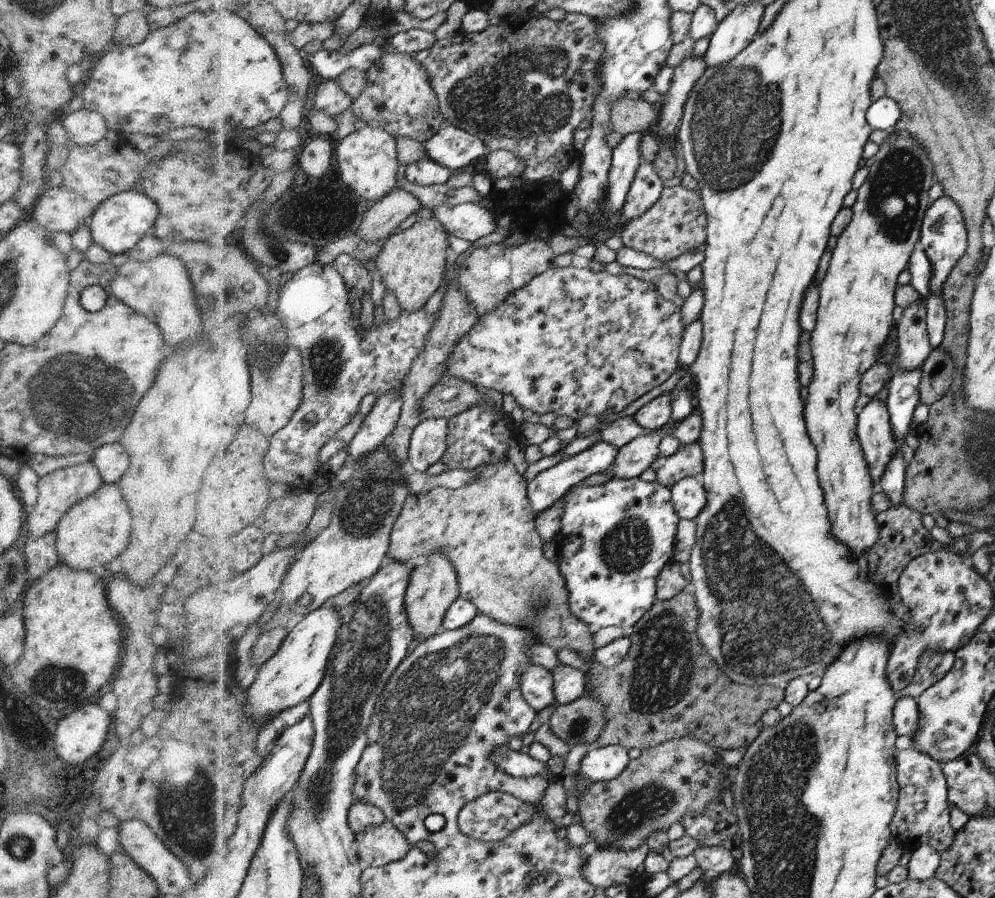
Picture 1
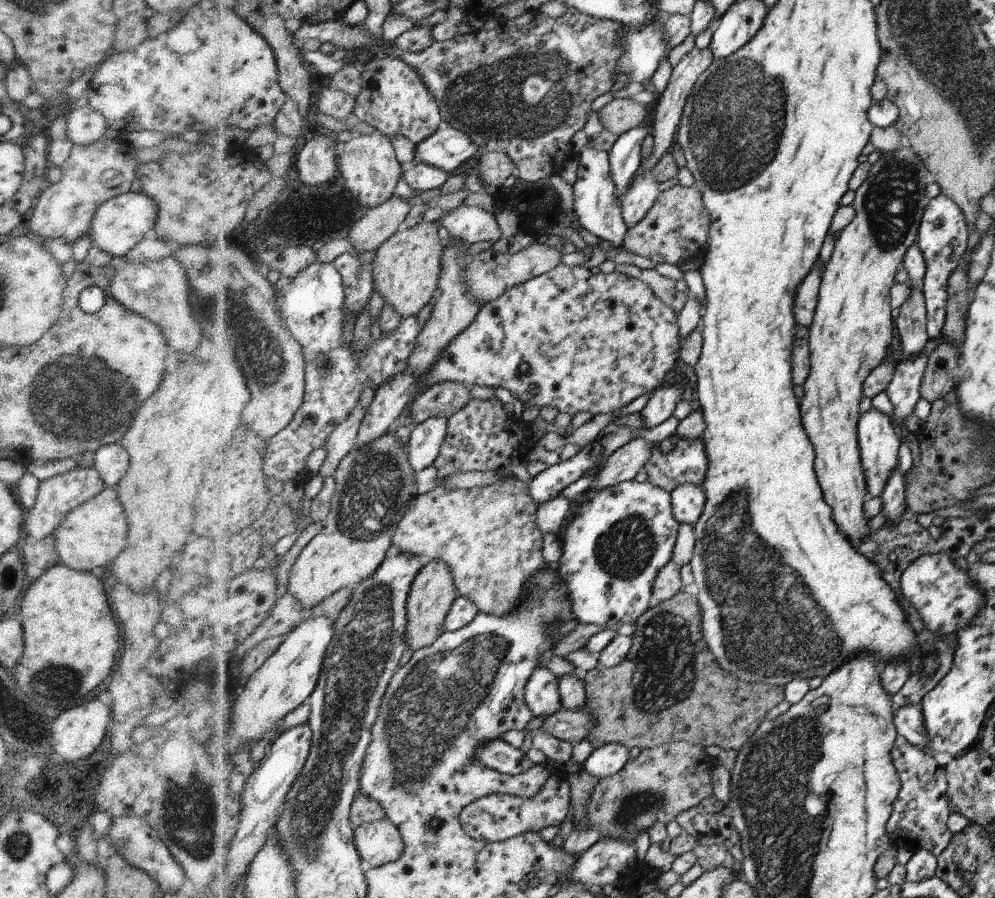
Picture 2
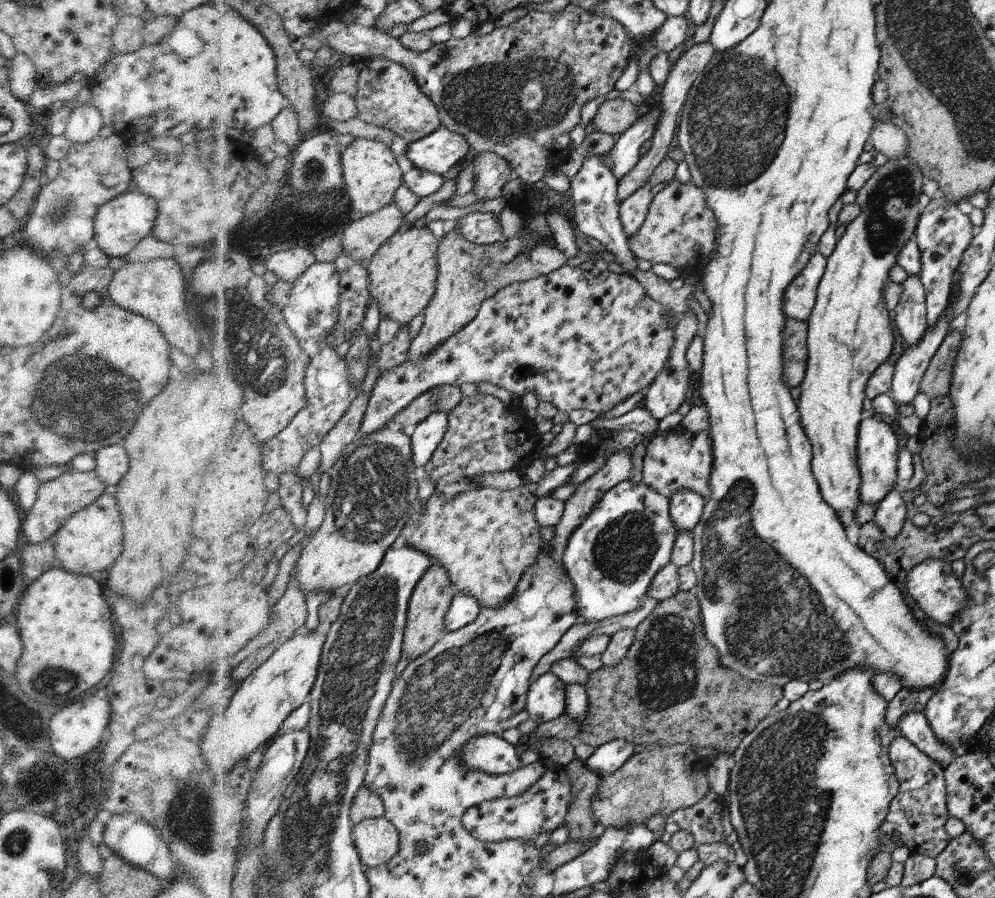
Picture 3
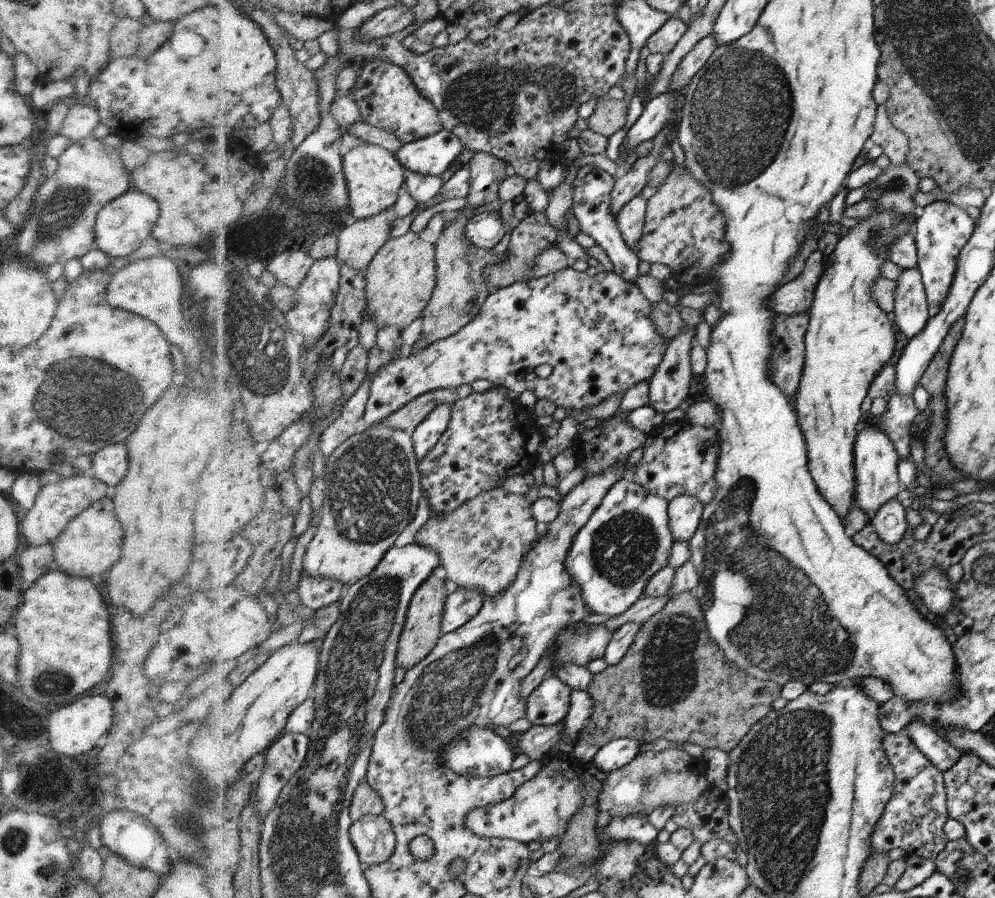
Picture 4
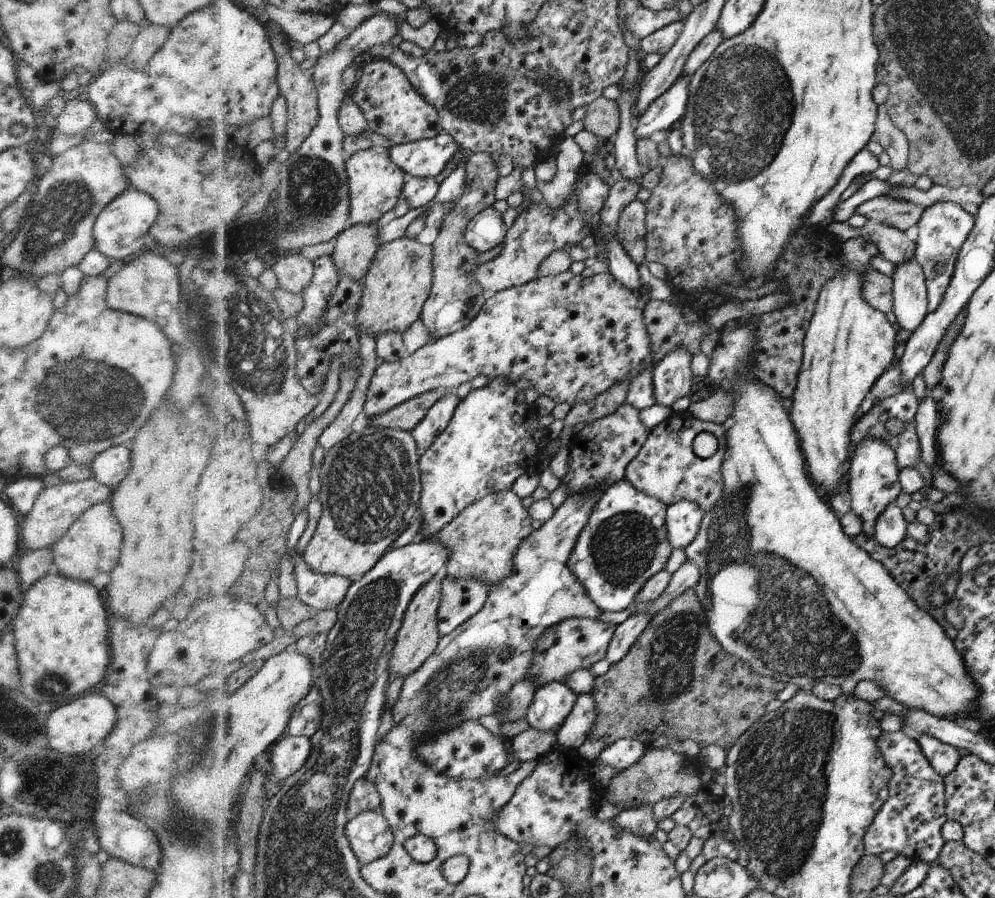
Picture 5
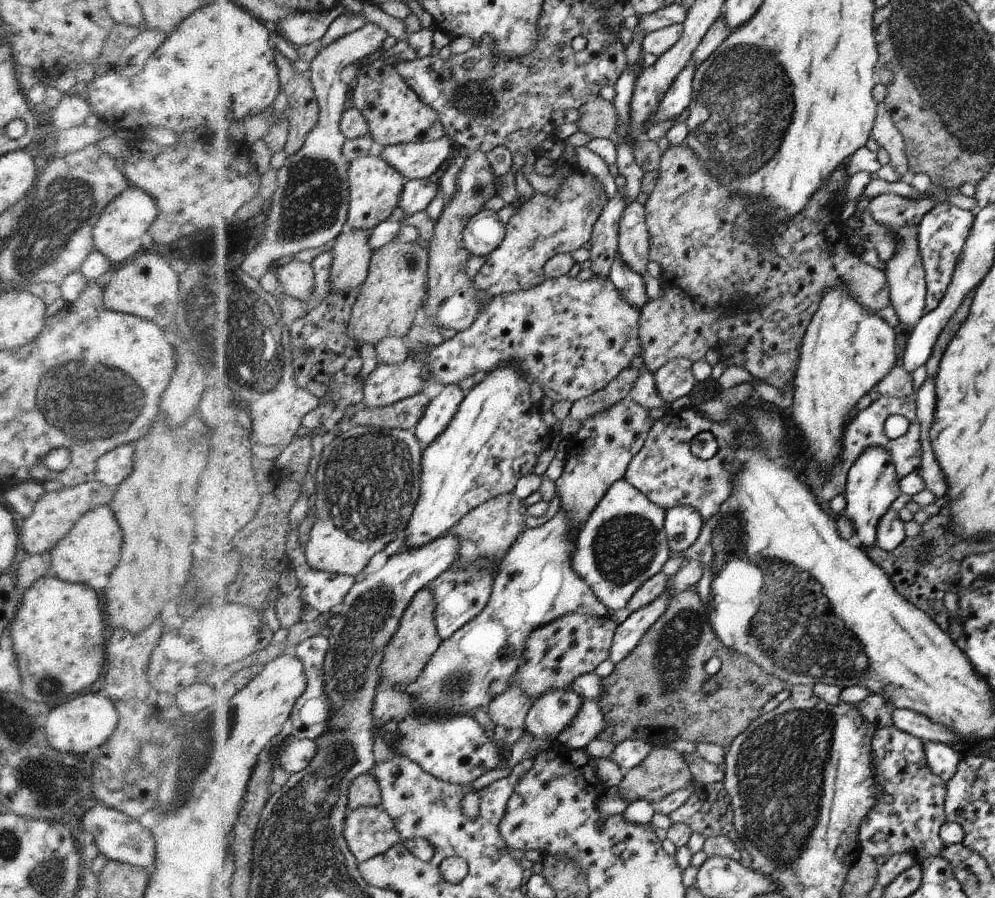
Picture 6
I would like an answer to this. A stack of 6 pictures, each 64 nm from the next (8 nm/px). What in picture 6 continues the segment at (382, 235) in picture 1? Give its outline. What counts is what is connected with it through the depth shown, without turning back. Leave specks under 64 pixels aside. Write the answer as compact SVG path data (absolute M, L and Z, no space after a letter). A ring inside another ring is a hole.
M352 230L337 239L335 271L332 272L334 291L357 290L368 281L376 250L370 246L372 230Z

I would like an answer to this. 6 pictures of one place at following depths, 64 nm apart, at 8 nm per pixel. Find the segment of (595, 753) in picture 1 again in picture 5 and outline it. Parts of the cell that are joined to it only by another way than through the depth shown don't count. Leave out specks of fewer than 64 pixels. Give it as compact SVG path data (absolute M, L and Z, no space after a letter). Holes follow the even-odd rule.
M618 739L612 745L608 745L605 750L602 750L597 759L602 764L622 771L632 766L632 764L636 764L647 750L648 747L638 740Z

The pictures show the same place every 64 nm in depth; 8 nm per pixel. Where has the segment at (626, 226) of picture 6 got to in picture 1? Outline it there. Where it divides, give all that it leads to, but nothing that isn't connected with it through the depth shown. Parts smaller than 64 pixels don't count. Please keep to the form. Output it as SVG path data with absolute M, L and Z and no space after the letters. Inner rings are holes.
M642 161L622 206L622 214L629 220L642 216L646 210L656 205L663 190L663 180L653 164Z

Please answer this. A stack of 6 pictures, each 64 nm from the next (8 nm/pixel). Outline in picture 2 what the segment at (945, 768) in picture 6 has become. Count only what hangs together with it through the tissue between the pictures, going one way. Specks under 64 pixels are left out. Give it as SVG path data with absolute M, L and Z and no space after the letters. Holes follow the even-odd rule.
M906 704L906 706L898 708L894 722L896 730L899 730L899 734L907 739L908 743L912 743L916 747L927 748L928 734L924 730L923 712L920 706Z

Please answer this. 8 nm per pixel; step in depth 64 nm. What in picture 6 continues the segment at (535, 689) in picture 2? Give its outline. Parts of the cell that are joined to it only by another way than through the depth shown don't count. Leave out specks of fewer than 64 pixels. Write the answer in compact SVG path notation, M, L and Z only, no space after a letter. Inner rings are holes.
M570 688L554 690L542 694L533 702L525 719L525 731L534 738L548 739L556 743L556 738L572 724L574 716L582 706L583 698Z

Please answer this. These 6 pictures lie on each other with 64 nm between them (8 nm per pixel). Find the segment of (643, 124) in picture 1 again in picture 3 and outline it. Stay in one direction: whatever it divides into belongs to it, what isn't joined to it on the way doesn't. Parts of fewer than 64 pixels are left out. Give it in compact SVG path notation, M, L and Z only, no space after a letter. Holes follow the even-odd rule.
M619 97L600 104L591 123L598 128L599 132L614 136L624 133L632 124L640 120L640 117L640 111L628 98Z

